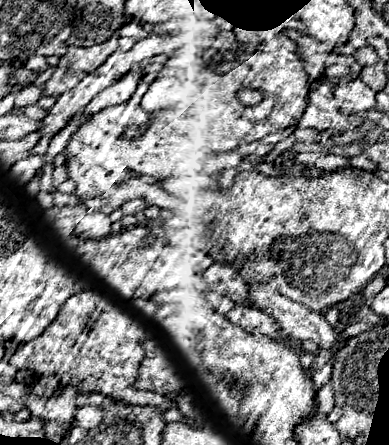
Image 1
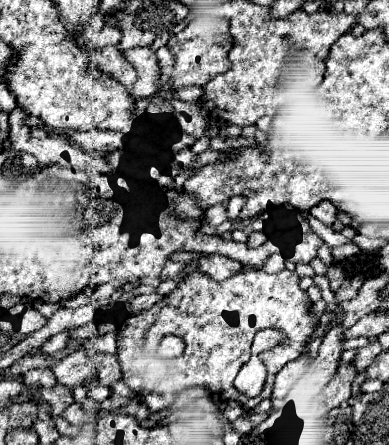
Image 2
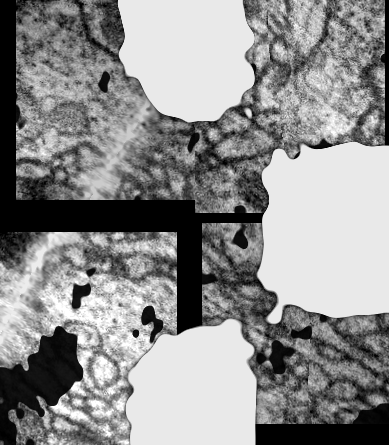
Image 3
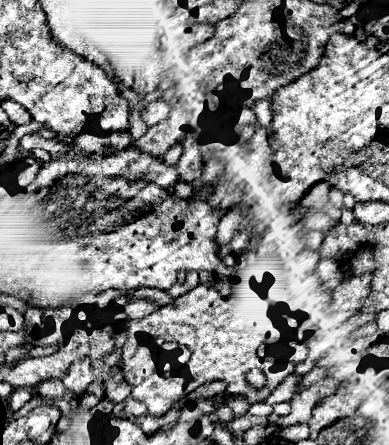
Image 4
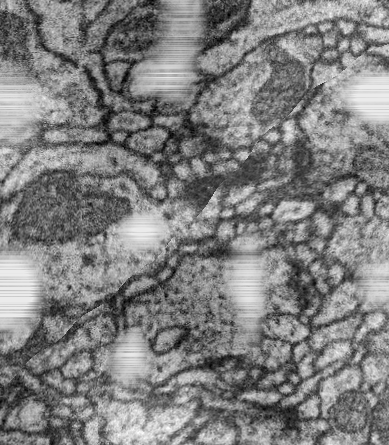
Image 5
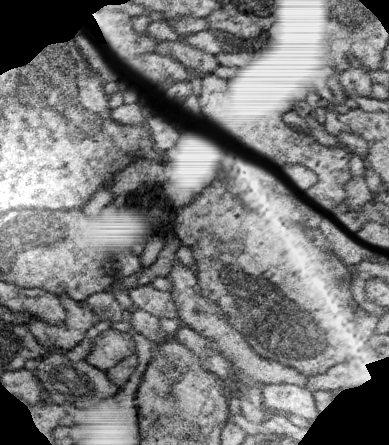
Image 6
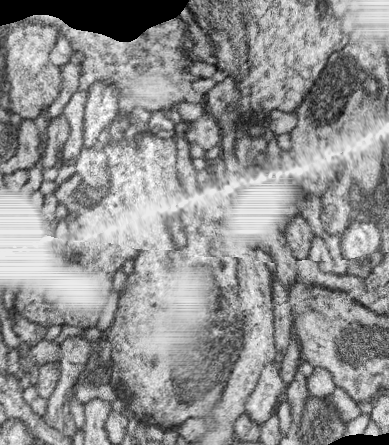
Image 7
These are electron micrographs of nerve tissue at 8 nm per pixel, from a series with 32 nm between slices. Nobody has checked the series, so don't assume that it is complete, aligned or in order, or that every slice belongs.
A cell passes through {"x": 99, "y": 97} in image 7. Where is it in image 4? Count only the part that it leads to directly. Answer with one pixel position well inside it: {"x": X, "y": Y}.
{"x": 349, "y": 295}

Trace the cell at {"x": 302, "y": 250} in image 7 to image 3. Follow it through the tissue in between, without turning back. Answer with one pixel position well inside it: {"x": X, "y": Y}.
{"x": 228, "y": 119}

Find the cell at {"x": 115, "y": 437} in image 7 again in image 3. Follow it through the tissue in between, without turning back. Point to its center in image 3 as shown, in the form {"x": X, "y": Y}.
{"x": 354, "y": 322}

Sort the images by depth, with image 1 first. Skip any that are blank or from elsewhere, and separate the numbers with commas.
1, 2, 3, 4, 6, 5, 7

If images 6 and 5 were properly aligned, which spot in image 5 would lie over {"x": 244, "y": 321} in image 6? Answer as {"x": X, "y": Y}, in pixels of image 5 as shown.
{"x": 80, "y": 184}

